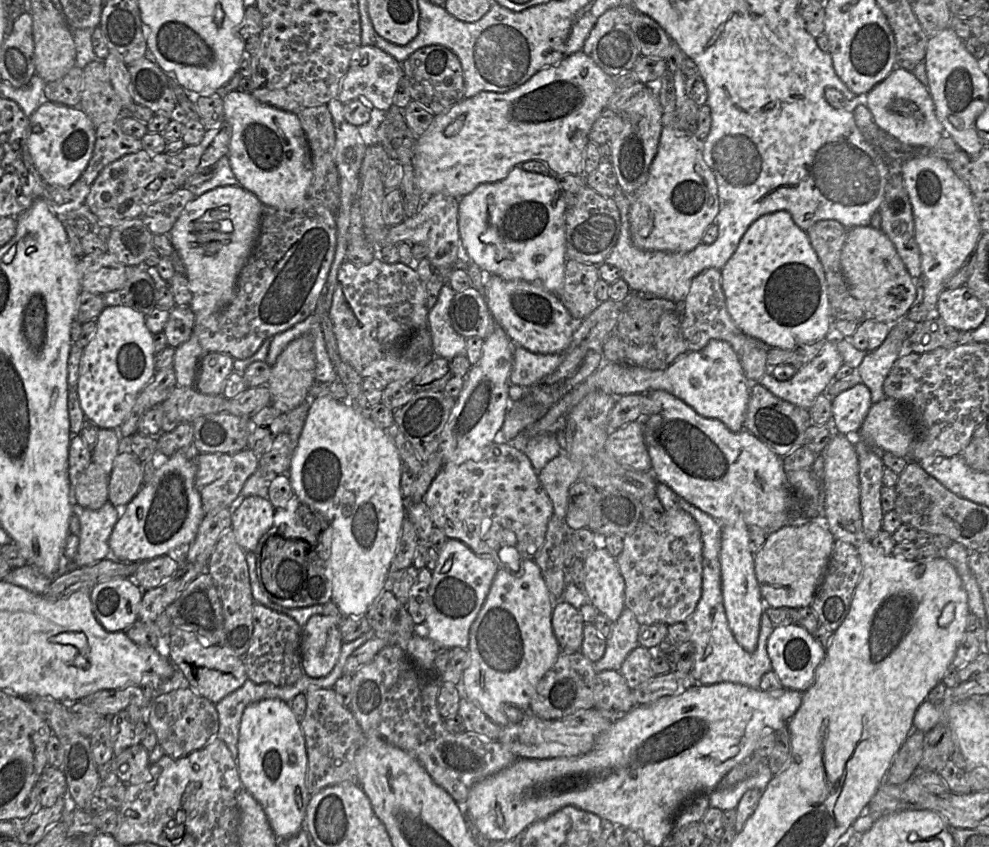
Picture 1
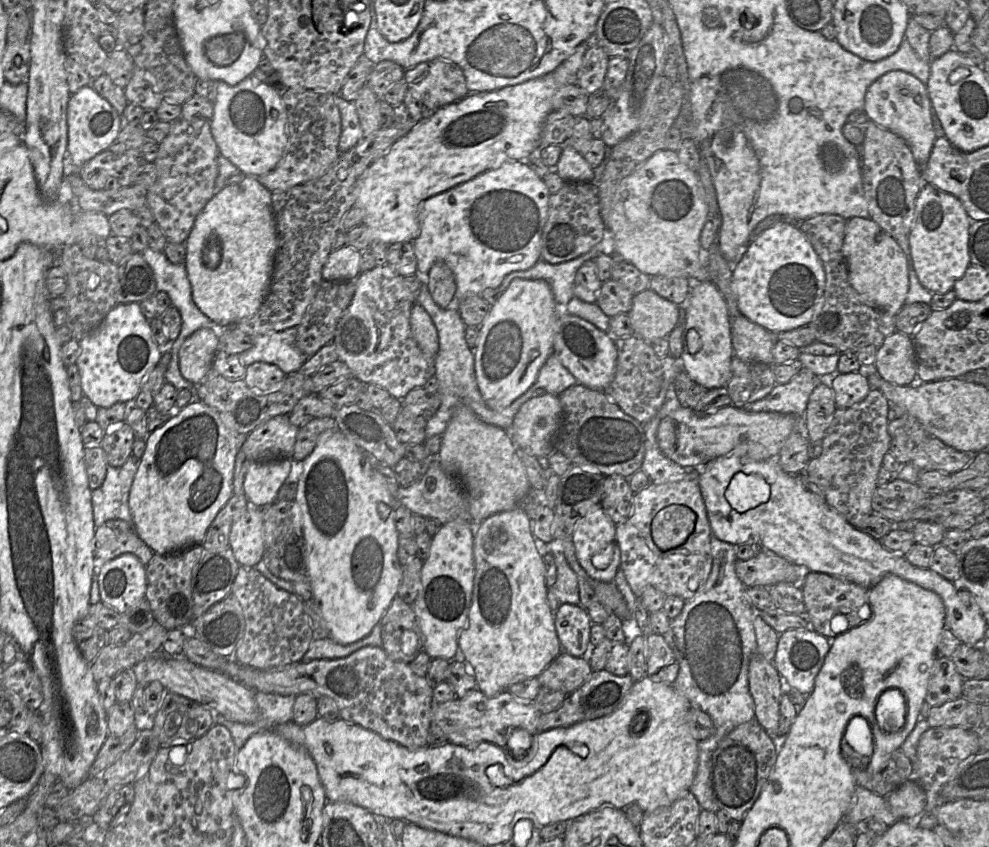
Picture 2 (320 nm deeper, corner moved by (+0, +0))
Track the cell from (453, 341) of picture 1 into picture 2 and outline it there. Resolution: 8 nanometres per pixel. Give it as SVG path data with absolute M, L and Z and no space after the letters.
M422 283L420 295L417 303L421 305L432 318L439 338L439 350L435 356L435 375L438 380L437 392L441 397L441 404L426 425L426 439L437 435L442 435L458 405L466 405L484 422L497 426L501 429L508 429L513 423L513 419L520 407L529 399L535 397L535 390L527 390L517 398L512 404L501 411L495 411L487 407L479 391L475 368L474 353L465 340L465 330L468 326L463 322L458 309L451 306L447 308L439 307L430 295L427 283Z

